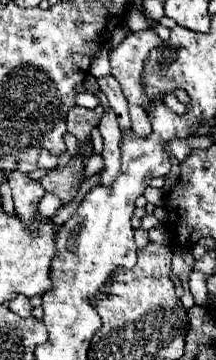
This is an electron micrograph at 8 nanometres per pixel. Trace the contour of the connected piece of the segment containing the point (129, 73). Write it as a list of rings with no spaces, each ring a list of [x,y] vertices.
[[[146,29],[138,33],[128,33],[126,39],[110,51],[112,77],[120,83],[128,103],[142,107],[150,105],[148,97],[144,95],[144,87],[140,85],[140,75],[150,49],[158,47],[160,43],[160,37],[152,29]]]

